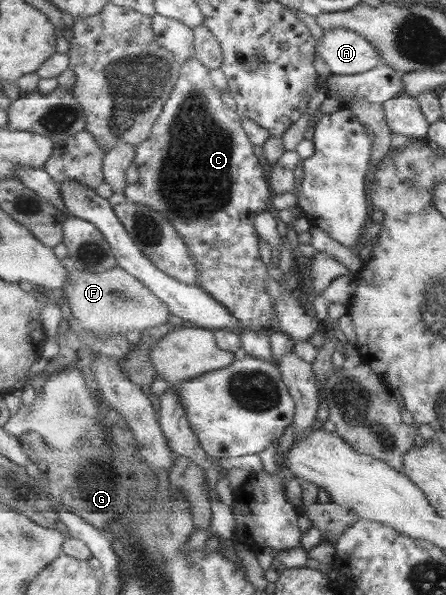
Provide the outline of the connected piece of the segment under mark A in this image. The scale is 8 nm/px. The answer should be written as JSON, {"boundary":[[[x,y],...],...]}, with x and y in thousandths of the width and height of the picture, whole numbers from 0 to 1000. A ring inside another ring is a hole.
{"boundary":[[[774,47],[726,54],[711,86],[756,126],[818,124],[859,108],[859,94],[832,69]]]}

